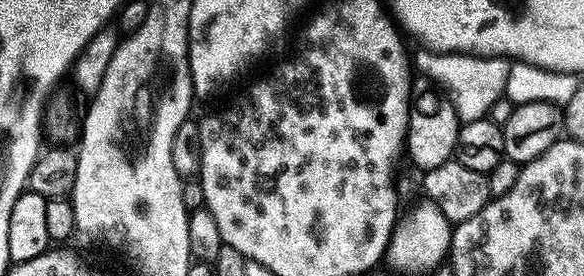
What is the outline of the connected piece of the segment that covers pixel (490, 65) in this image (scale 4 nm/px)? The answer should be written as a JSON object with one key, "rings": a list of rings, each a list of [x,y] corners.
{"rings":[[[428,48],[420,51],[422,54],[415,58],[416,69],[422,70],[433,83],[436,84],[443,91],[445,97],[451,100],[451,104],[455,108],[458,118],[462,123],[474,122],[480,118],[486,117],[490,112],[489,109],[496,104],[497,101],[502,101],[505,93],[505,85],[509,79],[510,63],[501,56],[474,56],[471,54],[442,54],[434,52]]]}

